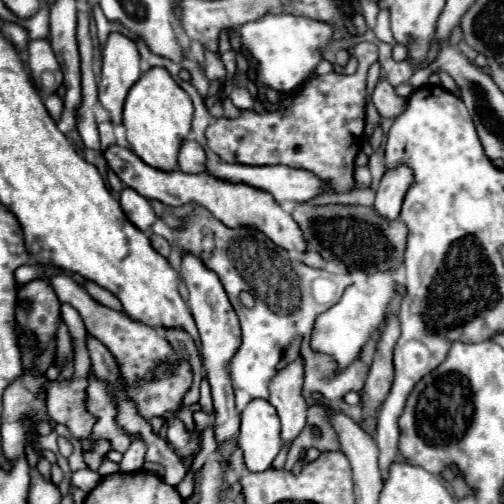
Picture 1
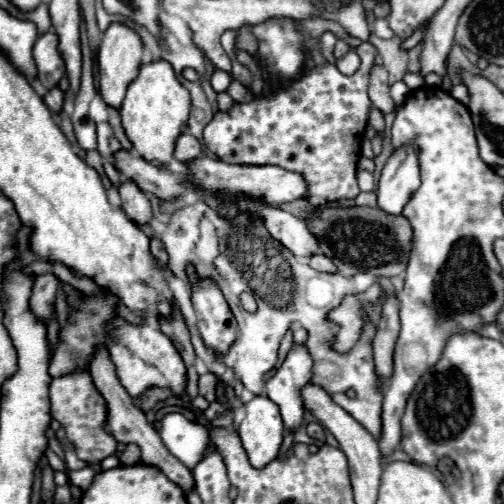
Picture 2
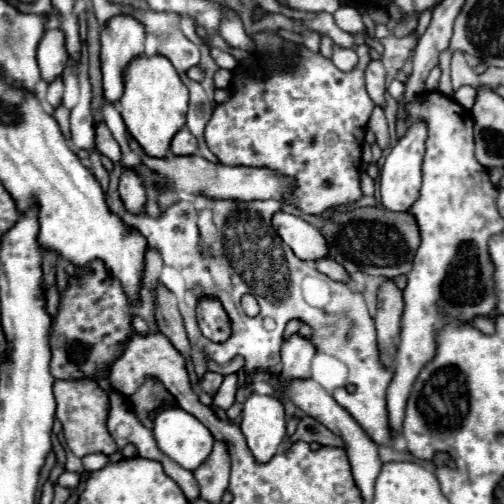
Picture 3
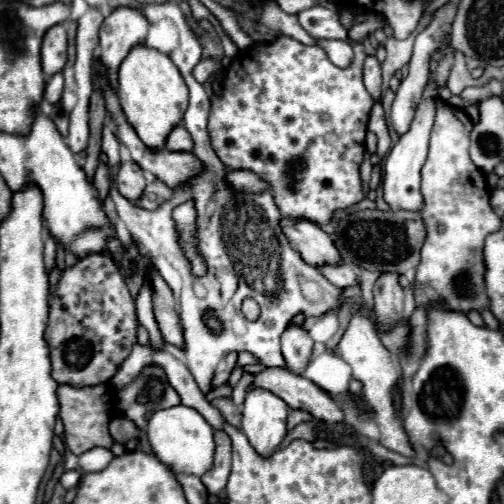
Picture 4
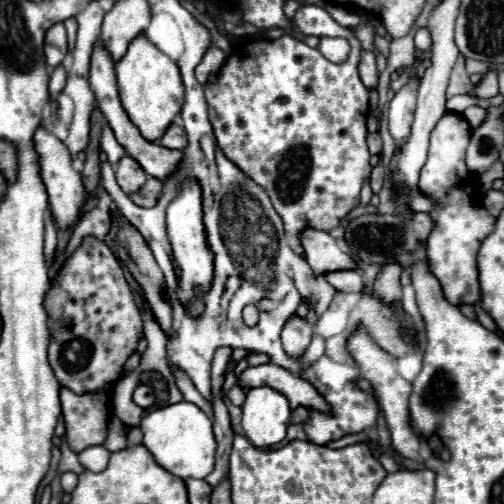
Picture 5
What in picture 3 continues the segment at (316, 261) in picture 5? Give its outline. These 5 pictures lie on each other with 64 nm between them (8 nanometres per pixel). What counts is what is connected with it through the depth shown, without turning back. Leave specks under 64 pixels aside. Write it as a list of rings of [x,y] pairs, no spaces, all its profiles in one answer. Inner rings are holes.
[[[286,212],[274,214],[274,230],[282,236],[282,240],[294,250],[300,260],[316,262],[328,256],[328,244],[324,244],[322,232],[302,220],[300,216],[292,216]]]

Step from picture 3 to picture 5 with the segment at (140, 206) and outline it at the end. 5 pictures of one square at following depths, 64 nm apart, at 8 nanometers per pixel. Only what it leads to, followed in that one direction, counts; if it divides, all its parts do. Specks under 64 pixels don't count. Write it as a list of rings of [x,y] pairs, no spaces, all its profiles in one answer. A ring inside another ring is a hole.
[[[124,156],[116,164],[116,180],[124,192],[132,194],[144,186],[146,172],[140,168],[140,164],[132,156]]]

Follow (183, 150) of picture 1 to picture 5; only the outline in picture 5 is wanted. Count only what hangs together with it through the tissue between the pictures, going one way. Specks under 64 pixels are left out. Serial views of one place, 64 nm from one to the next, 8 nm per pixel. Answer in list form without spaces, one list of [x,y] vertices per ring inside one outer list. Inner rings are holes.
[[[172,122],[172,124],[168,126],[168,130],[164,132],[164,136],[160,138],[160,144],[166,146],[166,148],[182,150],[182,148],[188,144],[188,140],[186,140],[186,136],[184,136],[184,128]]]

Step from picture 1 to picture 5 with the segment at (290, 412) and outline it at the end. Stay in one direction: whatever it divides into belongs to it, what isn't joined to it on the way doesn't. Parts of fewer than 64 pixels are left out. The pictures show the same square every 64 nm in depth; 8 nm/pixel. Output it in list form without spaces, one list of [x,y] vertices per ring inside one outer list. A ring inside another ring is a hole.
[[[290,316],[288,324],[284,324],[282,328],[282,344],[288,356],[292,358],[300,358],[304,354],[304,350],[308,348],[312,338],[312,326],[306,318],[300,316]]]

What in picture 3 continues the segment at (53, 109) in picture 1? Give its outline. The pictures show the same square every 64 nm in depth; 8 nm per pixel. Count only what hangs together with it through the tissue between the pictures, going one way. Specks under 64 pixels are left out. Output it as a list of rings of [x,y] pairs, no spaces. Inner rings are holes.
[[[58,76],[56,80],[52,80],[52,82],[48,84],[46,100],[56,108],[56,106],[60,106],[60,102],[62,102],[62,92],[64,92],[64,86],[62,86],[62,78]]]

